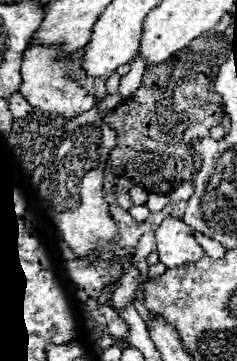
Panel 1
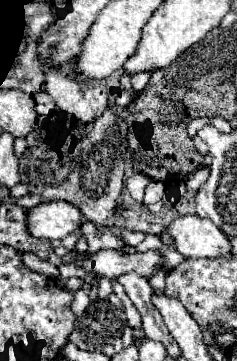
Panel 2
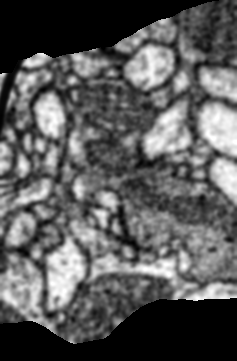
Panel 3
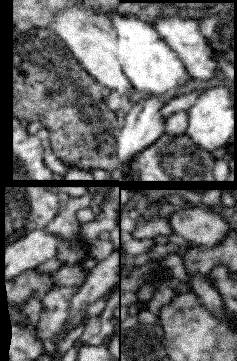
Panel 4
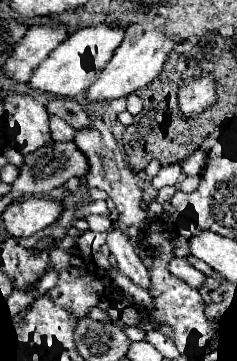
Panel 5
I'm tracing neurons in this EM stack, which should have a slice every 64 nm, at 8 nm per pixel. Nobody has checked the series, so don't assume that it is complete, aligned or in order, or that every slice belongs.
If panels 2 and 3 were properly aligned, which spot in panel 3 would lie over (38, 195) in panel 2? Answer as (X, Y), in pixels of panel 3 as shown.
(70, 102)

